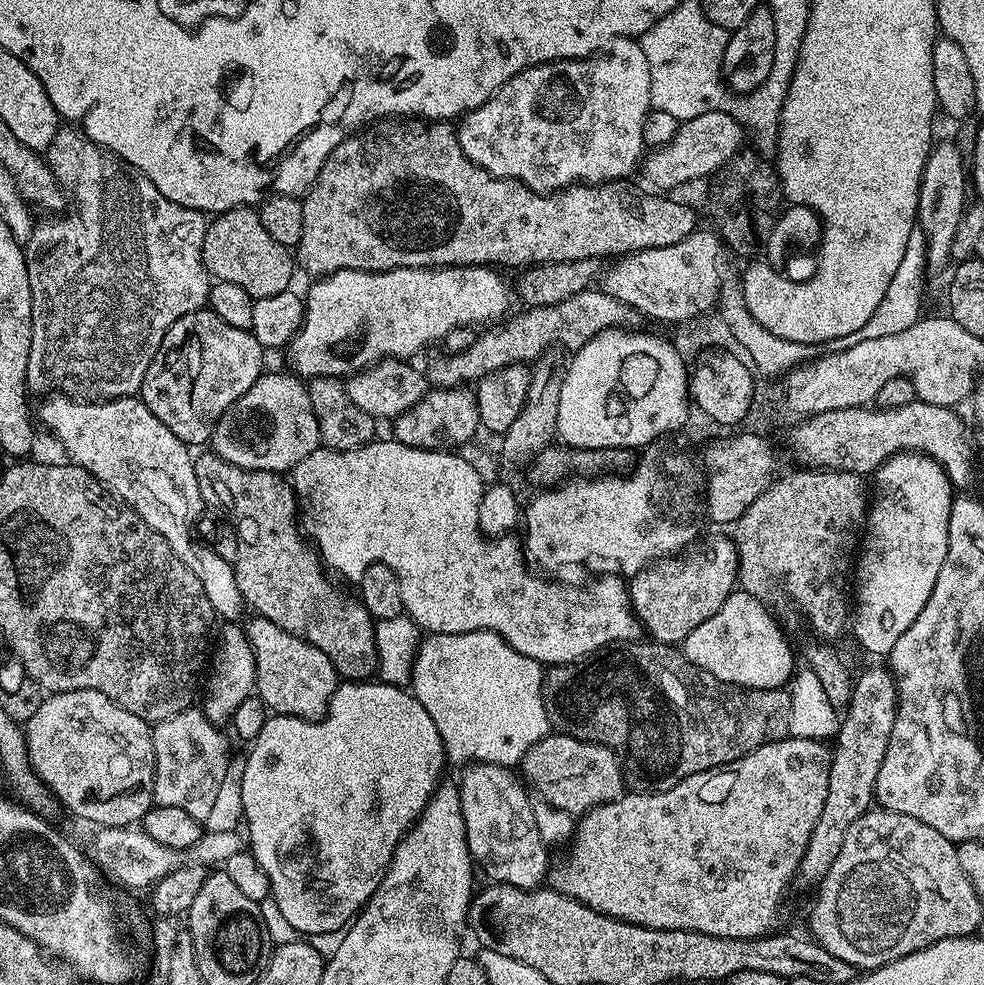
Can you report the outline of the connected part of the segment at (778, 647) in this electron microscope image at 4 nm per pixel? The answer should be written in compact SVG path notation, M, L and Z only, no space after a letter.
M733 590L722 602L718 614L690 630L682 645L684 656L694 666L714 674L714 678L737 684L739 688L784 688L794 676L792 648L764 603L759 596Z

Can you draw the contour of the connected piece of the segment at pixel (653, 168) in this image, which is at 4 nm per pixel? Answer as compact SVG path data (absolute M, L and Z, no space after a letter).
M710 110L706 114L698 114L698 118L683 121L678 134L666 142L666 146L653 148L643 157L642 172L644 168L645 178L656 190L672 190L668 188L680 188L691 180L700 180L708 175L711 177L745 147L744 134L746 128L728 110Z

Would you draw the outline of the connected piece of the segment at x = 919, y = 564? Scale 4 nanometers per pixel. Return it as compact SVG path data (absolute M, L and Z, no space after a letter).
M919 452L894 454L876 469L874 479L876 488L874 484L874 495L854 564L854 615L850 620L850 632L852 628L857 642L868 652L875 648L891 650L894 642L910 630L914 618L922 614L922 606L926 606L930 590L934 590L934 582L938 582L938 570L942 570L946 558L950 506L954 499L953 486L940 463Z

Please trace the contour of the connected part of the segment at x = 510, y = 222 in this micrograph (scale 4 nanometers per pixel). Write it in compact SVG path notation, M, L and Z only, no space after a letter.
M381 118L368 125L367 128L353 132L351 136L346 136L344 141L333 150L332 153L326 158L326 162L322 166L322 170L318 174L318 178L314 181L311 188L308 189L306 195L302 200L302 238L300 243L296 245L294 249L295 259L305 268L306 271L312 275L312 278L319 278L322 276L329 276L334 274L338 270L358 270L359 272L389 272L395 268L466 268L470 264L482 264L485 266L504 266L500 264L506 264L510 268L516 268L515 270L523 269L525 266L535 266L538 264L553 264L554 262L566 262L567 260L581 260L582 258L590 258L595 260L597 258L605 258L604 256L612 256L611 258L619 258L630 252L641 252L647 248L661 248L662 246L674 246L674 242L682 242L686 239L691 232L697 231L698 224L696 224L696 212L688 204L683 204L680 200L671 200L671 195L657 194L655 191L647 190L643 192L640 188L635 188L634 185L628 184L627 179L622 180L609 180L606 184L585 184L583 182L578 184L569 184L567 188L554 192L551 194L545 194L543 192L535 192L521 184L518 180L507 180L501 176L492 176L486 170L482 170L482 166L478 166L474 162L470 162L470 158L466 158L466 154L462 150L462 146L458 142L456 137L456 128L448 122L429 122L423 118Z

